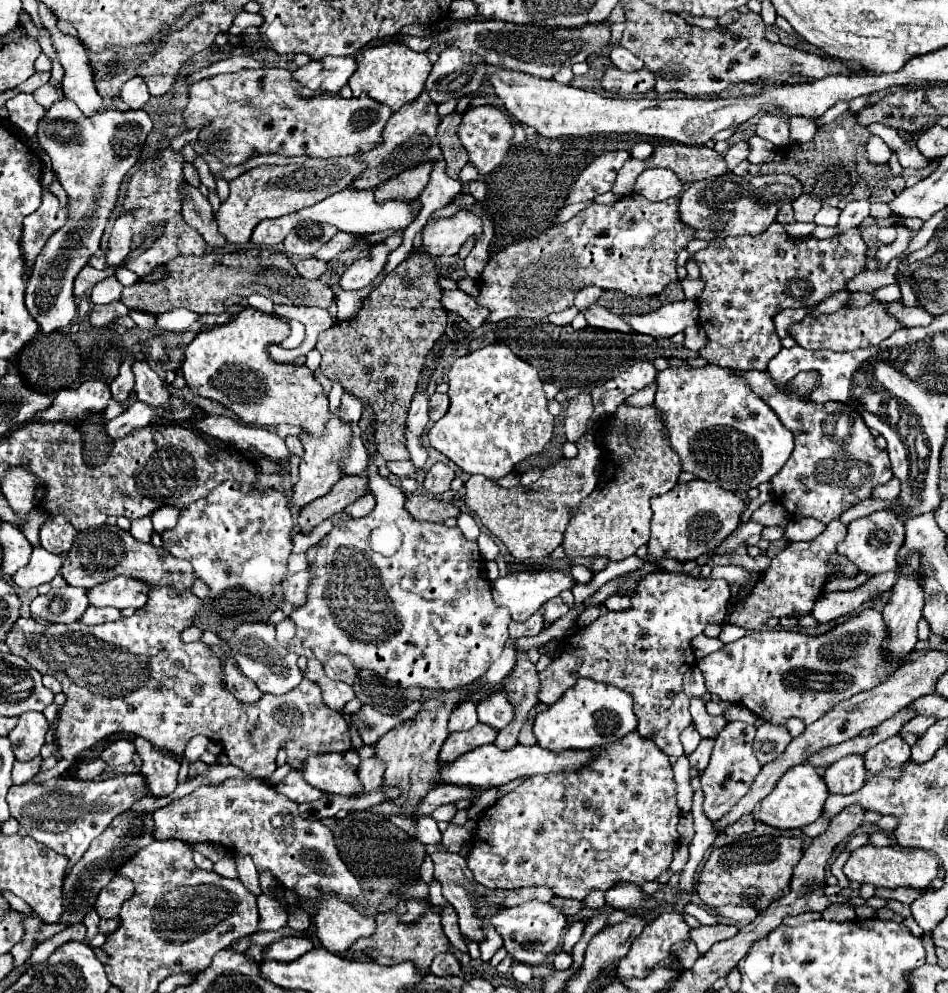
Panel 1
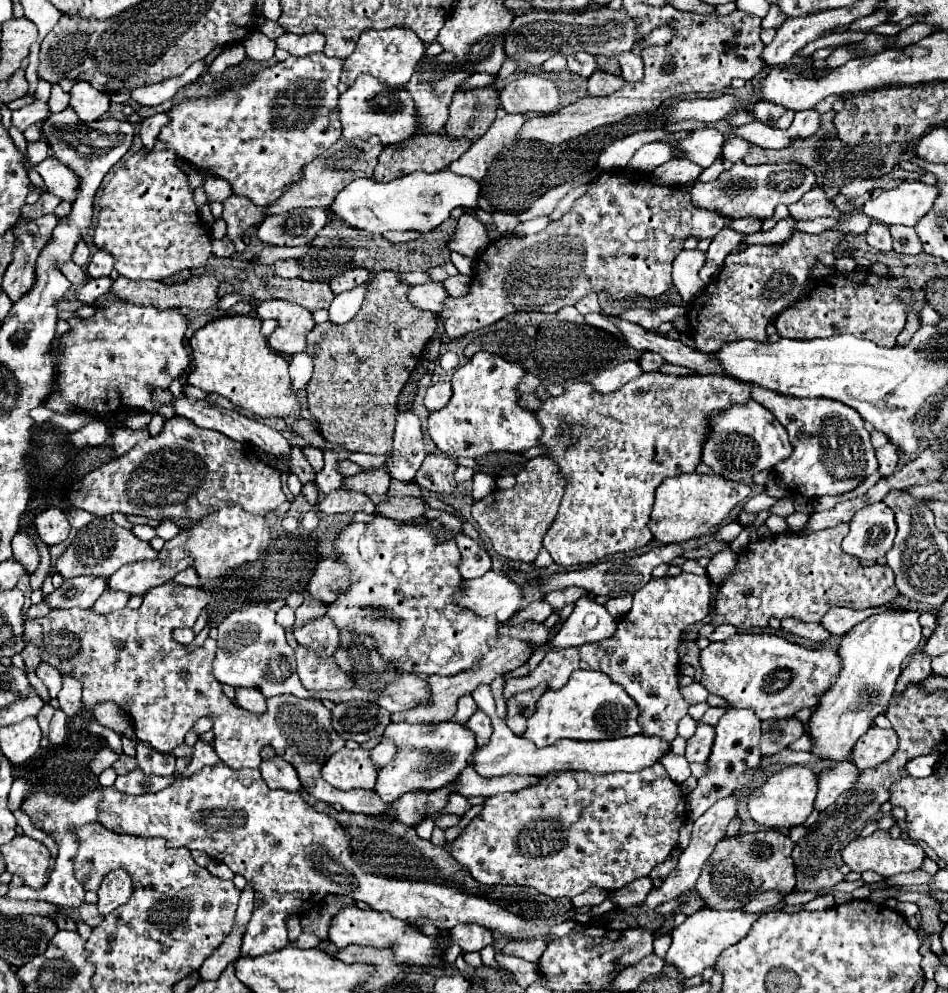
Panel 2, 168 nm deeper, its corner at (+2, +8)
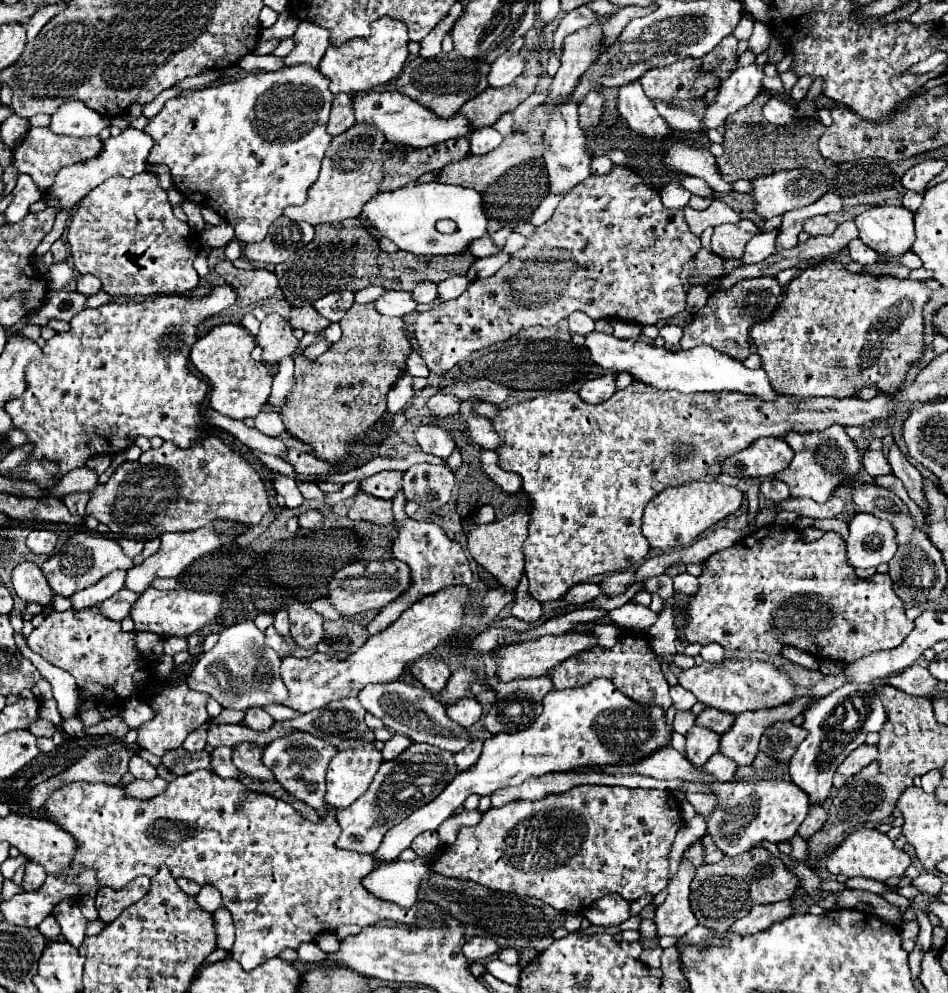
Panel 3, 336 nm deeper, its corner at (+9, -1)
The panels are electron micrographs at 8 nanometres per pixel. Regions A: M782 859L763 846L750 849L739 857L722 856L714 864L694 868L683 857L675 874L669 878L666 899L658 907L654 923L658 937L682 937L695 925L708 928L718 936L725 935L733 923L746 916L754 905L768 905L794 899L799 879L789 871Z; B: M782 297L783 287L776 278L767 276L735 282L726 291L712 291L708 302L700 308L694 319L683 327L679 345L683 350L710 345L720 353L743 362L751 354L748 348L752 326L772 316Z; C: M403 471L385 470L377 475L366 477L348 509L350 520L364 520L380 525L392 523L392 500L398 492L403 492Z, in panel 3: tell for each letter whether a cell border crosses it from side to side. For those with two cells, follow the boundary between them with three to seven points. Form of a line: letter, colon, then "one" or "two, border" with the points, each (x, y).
A: two, border (695, 868), (693, 878), (690, 881), (688, 898), (697, 924)
B: one
C: two, border (359, 490), (364, 490), (377, 498), (391, 500)

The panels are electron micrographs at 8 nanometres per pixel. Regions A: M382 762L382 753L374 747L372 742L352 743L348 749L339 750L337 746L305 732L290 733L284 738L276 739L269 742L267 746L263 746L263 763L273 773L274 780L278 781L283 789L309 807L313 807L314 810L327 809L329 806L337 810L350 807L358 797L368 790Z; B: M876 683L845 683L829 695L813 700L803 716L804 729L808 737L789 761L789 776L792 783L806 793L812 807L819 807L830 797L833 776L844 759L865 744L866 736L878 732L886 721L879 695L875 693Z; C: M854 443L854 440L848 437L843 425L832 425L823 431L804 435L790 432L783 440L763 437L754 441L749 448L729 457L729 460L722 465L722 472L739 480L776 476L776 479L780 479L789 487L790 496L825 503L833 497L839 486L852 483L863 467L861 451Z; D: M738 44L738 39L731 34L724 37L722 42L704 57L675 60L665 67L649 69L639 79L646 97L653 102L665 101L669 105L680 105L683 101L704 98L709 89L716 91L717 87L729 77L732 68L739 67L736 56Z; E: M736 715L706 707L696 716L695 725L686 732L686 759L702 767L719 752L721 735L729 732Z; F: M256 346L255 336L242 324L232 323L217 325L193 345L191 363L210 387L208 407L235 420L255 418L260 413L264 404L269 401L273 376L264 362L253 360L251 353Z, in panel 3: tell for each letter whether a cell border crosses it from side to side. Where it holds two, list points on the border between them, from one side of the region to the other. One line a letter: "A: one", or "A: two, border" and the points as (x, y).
A: two, border (338, 749), (324, 770), (323, 799), (328, 806)
B: one
C: two, border (785, 439), (785, 442), (793, 452), (793, 456), (790, 462), (774, 475)
D: one
E: two, border (695, 725), (714, 730), (720, 736)
F: one

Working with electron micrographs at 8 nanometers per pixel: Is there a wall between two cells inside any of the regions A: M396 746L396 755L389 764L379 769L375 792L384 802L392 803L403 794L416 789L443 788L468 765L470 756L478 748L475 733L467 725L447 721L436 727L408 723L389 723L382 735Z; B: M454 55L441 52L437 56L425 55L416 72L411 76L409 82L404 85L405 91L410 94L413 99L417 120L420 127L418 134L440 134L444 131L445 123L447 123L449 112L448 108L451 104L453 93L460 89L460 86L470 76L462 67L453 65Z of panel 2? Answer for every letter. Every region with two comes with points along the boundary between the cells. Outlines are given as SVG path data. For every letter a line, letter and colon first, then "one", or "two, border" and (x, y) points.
A: one
B: one

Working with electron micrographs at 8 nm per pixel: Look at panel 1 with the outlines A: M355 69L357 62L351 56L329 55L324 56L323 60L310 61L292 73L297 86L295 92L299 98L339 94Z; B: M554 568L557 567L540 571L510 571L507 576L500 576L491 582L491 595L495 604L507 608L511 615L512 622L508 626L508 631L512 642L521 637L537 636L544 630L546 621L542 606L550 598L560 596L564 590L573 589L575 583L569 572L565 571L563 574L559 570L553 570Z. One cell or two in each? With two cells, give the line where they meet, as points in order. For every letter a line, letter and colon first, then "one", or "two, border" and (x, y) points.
A: one
B: two, border (541, 609), (535, 611), (526, 620), (512, 621)

